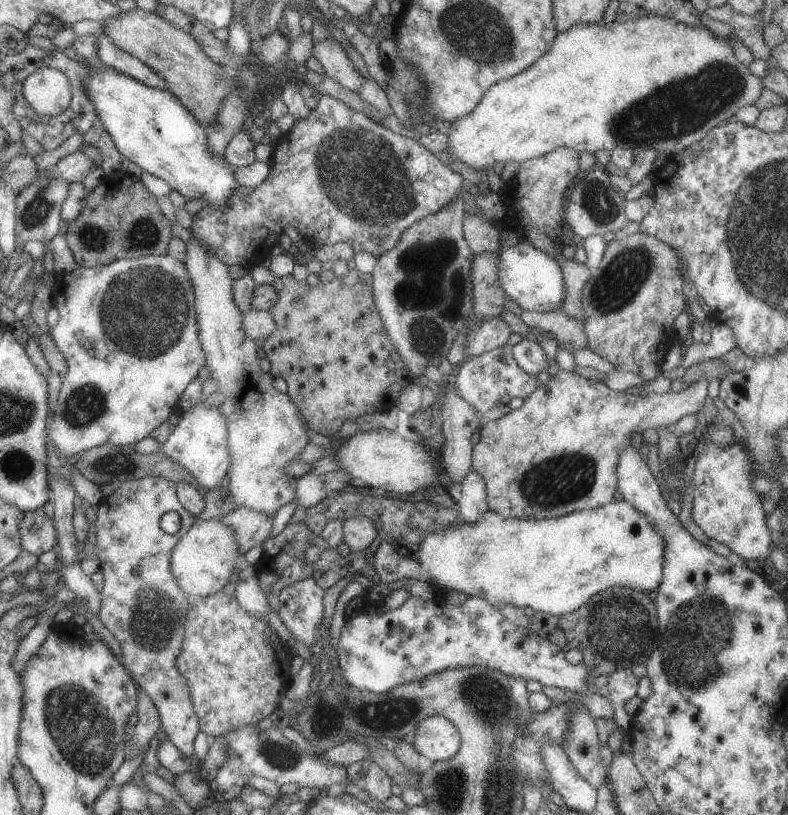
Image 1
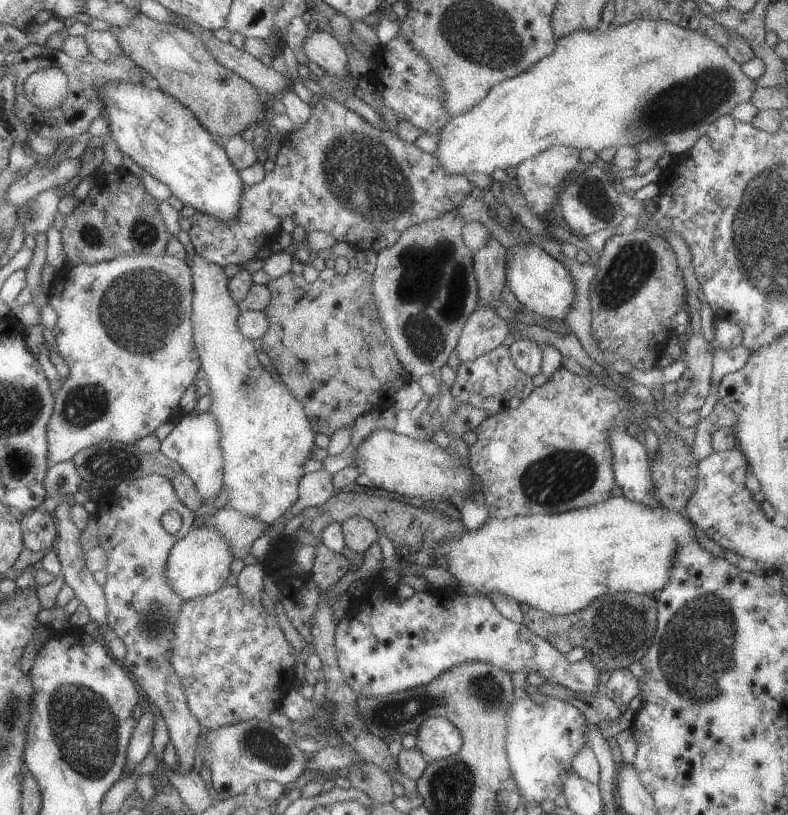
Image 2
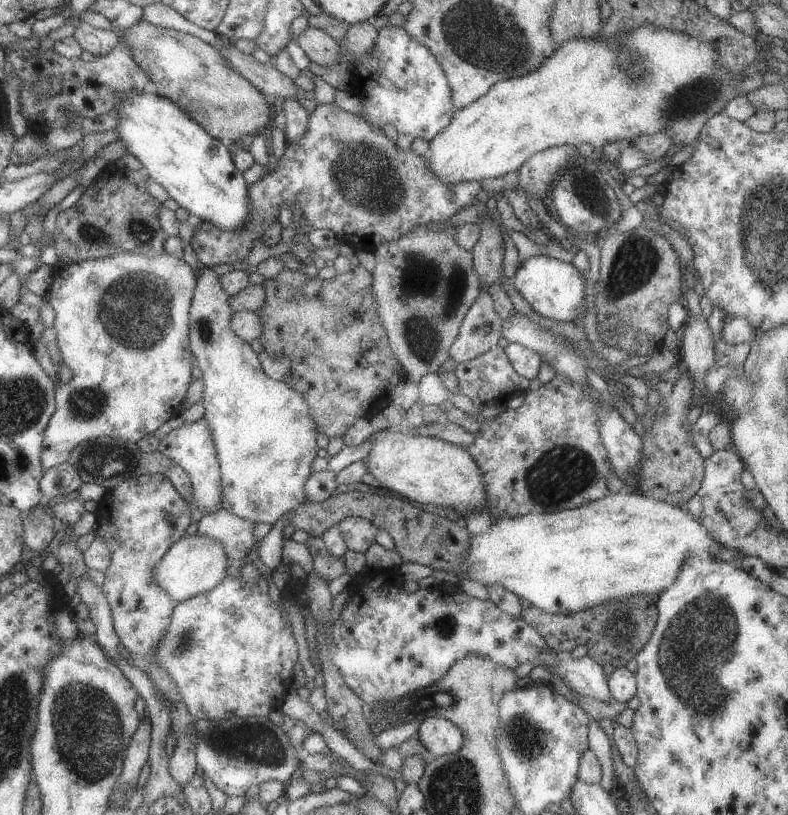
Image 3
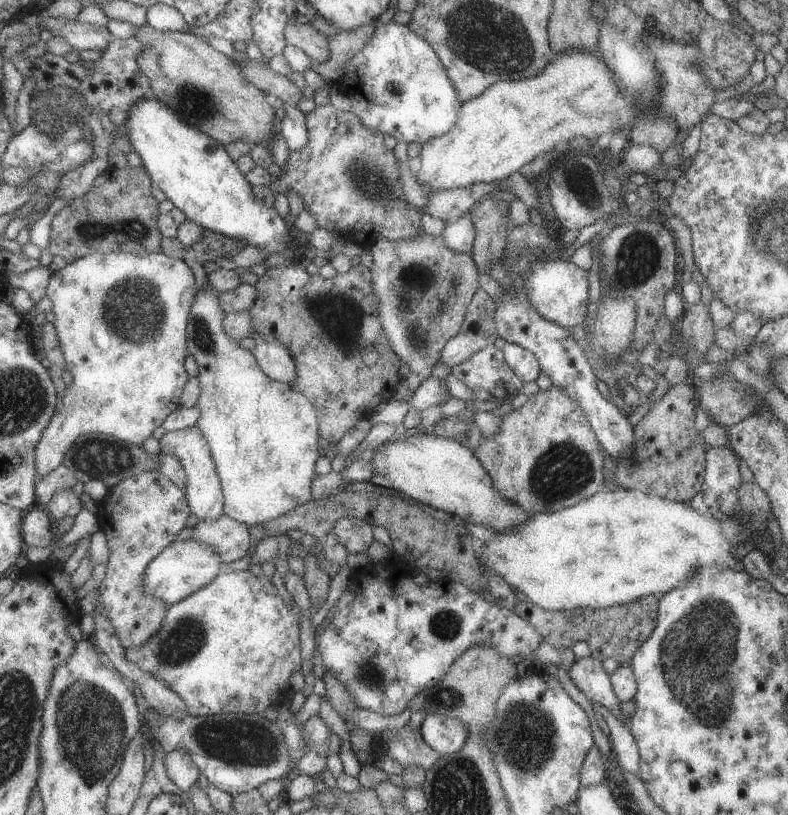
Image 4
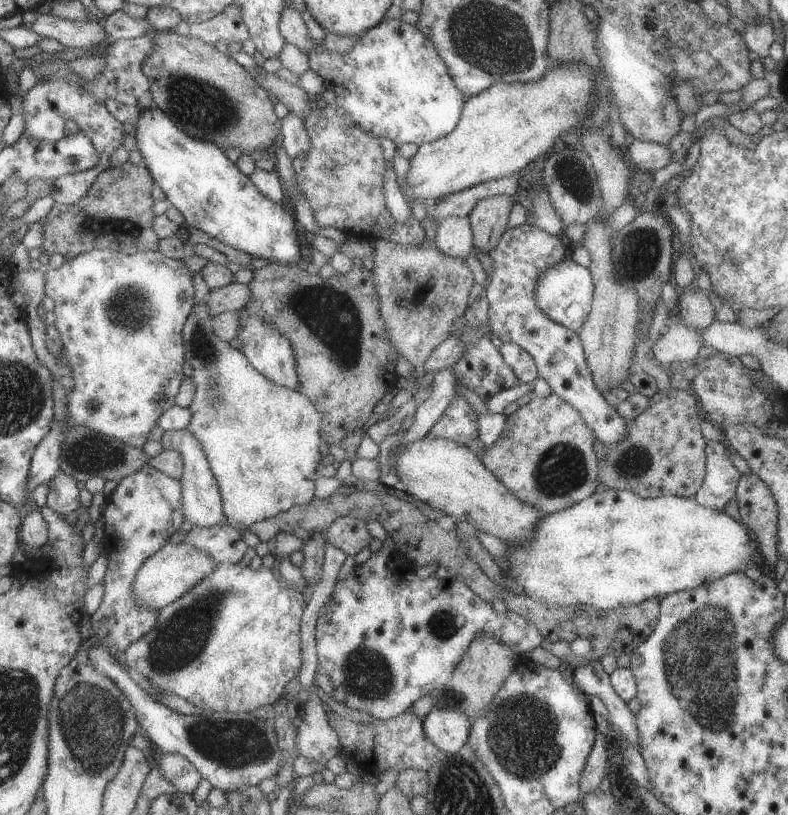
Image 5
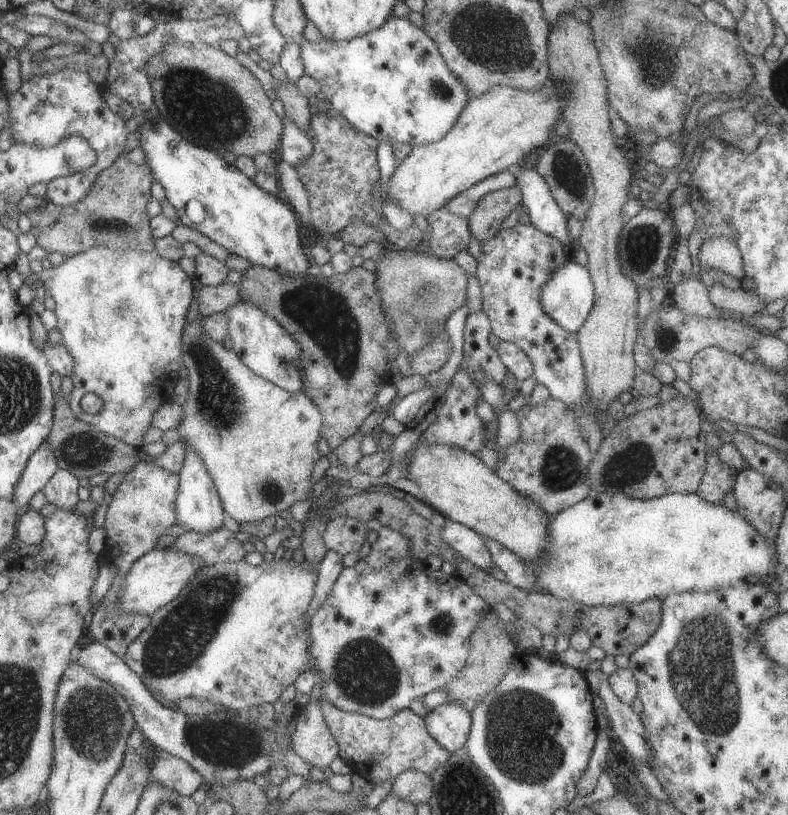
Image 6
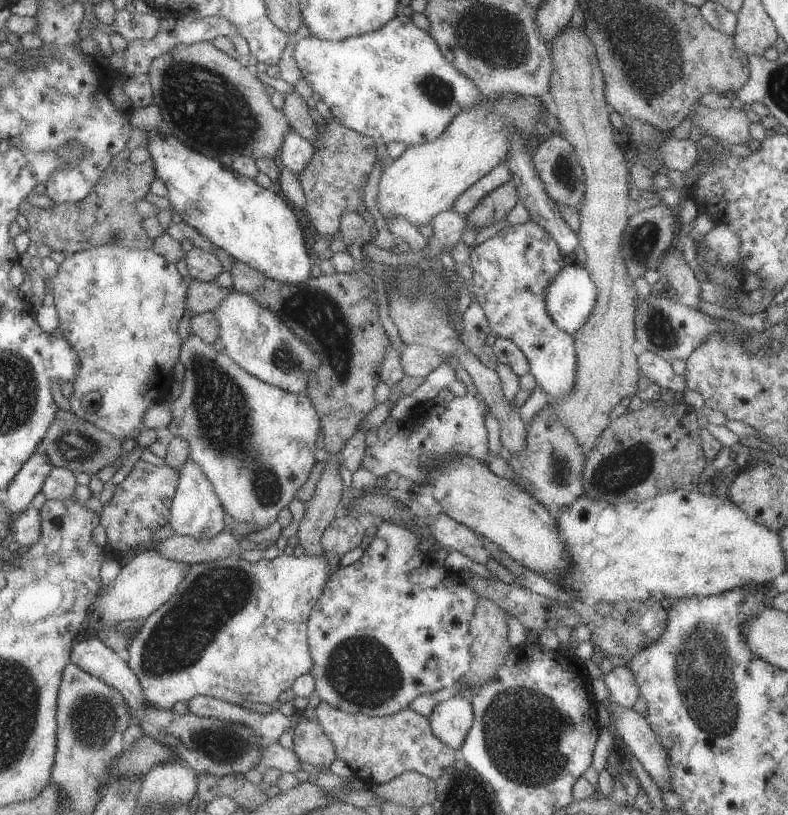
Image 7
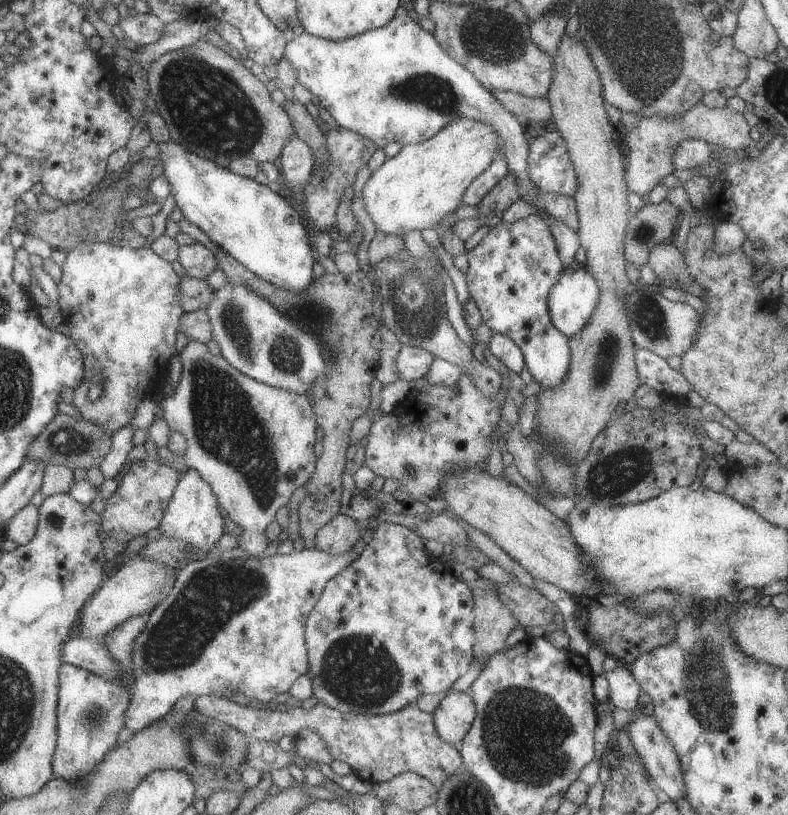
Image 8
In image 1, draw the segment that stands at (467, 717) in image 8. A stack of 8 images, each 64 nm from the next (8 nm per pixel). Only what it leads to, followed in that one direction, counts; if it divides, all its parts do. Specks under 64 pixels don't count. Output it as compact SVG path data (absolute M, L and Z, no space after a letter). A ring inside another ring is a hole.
M431 715L416 722L411 744L429 760L446 761L457 752L460 734L445 717Z

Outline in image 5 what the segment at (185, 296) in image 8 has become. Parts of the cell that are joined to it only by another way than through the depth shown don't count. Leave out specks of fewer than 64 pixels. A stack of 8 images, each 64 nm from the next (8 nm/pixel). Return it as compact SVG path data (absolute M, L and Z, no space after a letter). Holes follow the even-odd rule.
M230 283L222 288L210 290L205 294L204 302L211 316L222 313L235 313L246 308L251 292L245 284Z

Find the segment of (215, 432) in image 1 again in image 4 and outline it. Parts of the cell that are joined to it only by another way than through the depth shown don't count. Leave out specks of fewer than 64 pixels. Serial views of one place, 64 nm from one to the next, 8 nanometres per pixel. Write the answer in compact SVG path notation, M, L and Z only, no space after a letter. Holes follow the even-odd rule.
M194 426L176 431L166 431L158 440L161 455L171 455L176 458L186 474L186 485L183 490L190 512L198 519L214 519L222 512L222 490L217 476L210 448L203 434Z

